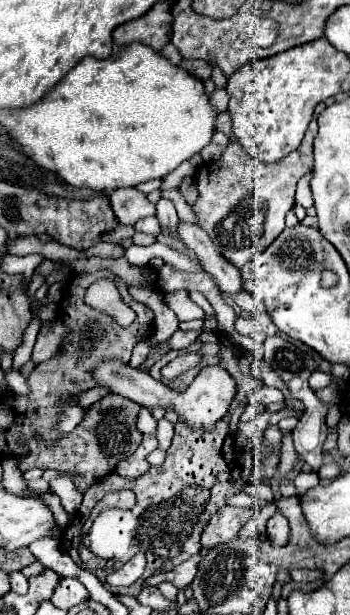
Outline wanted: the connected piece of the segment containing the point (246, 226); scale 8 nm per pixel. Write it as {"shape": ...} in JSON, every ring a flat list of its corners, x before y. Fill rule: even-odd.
{"shape":[[325,103,315,107,315,115,303,143,277,163,251,159,241,143,231,137,221,159,199,167,195,175,199,197,193,211,197,213,199,227,207,231,219,253,235,267,241,269,247,261,251,261,253,249,269,247,269,243,273,243,273,239,285,229,285,215,295,203,297,183,313,169,313,141,317,137,317,117,323,109]]}

